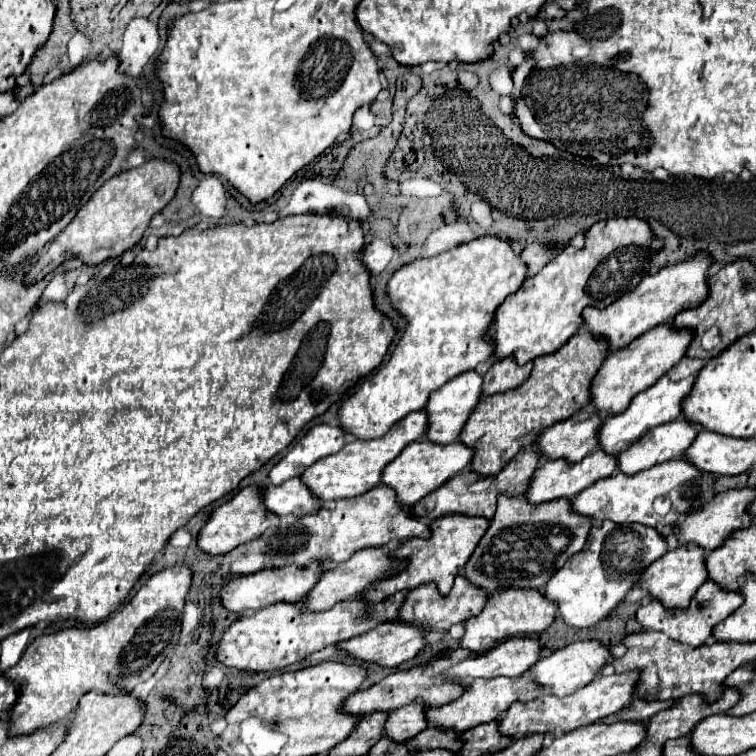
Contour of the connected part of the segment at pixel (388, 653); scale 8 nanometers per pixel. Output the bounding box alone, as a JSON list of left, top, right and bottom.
[336,622,426,668]

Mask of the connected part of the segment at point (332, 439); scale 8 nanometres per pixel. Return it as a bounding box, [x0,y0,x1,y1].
[268,236,526,484]

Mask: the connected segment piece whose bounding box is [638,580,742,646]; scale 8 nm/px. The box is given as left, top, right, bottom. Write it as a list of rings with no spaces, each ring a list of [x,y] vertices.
[[[706,580],[692,596],[690,606],[686,610],[666,610],[664,606],[660,606],[658,600],[652,600],[638,608],[638,622],[642,624],[644,630],[662,632],[668,638],[684,642],[688,646],[700,646],[712,638],[712,628],[720,620],[728,618],[728,614],[732,614],[732,610],[736,610],[736,606],[740,606],[740,602],[742,602],[742,598],[738,592],[726,592],[712,580]]]

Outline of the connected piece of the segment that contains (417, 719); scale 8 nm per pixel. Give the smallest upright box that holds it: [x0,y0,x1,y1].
[384,702,428,742]

